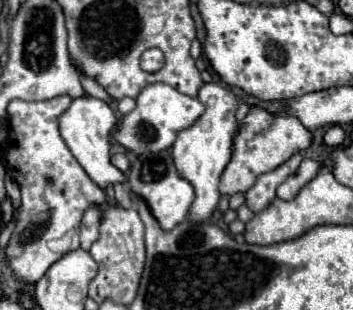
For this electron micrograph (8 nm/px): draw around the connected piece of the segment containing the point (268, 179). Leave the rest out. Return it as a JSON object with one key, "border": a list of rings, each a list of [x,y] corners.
{"border":[[[292,158],[290,162],[284,162],[280,164],[278,168],[274,168],[272,172],[266,172],[262,176],[256,178],[254,186],[246,192],[246,206],[252,210],[252,212],[260,212],[268,206],[268,202],[276,196],[276,186],[286,178],[290,176],[292,172],[298,170],[298,164],[292,166],[292,162],[296,162],[296,158]]]}

